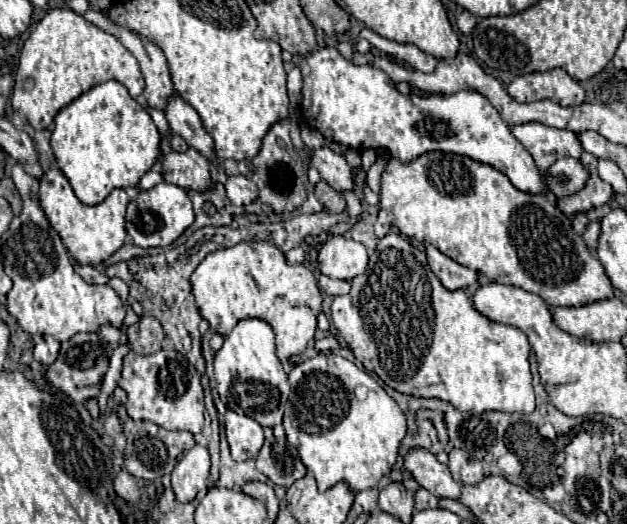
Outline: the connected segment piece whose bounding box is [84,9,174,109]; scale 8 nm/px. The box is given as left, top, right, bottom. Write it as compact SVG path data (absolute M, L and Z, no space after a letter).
M88 9L84 13L84 19L94 23L96 27L100 27L102 31L110 31L110 35L114 35L138 59L142 77L146 81L144 97L148 101L148 107L164 109L168 97L174 95L174 87L170 81L168 63L166 63L162 49L154 47L154 43L150 43L142 35L134 35L134 31L126 31L124 27L110 23L110 19L106 19L106 13L102 13L102 11Z

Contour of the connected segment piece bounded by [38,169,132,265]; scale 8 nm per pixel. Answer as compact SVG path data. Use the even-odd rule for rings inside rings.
M50 169L40 177L40 207L44 209L50 225L62 237L68 253L80 265L98 265L114 255L126 241L126 207L132 201L126 189L114 189L100 205L84 205L76 199L68 179L60 169Z

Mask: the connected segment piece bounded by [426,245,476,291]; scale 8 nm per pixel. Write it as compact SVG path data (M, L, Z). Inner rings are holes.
M426 245L426 257L428 257L430 269L434 271L434 275L442 281L442 285L446 289L454 291L454 289L470 287L476 283L476 271L470 271L468 267L458 265L456 261L452 261L444 253L440 253L436 247Z

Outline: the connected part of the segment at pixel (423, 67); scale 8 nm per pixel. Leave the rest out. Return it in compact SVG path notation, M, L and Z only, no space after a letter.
M364 27L360 31L360 38L368 39L372 43L372 47L376 47L378 51L382 51L386 55L392 55L396 59L402 59L402 61L406 61L408 65L412 65L414 69L418 69L422 73L430 73L438 65L438 59L434 55L426 55L416 45L400 45L400 43L388 41L388 39L380 37L378 33L374 33L372 29Z

